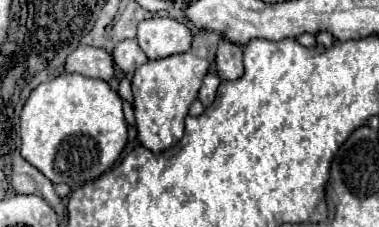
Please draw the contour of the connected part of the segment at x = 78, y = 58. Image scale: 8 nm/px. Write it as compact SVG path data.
M80 45L66 57L64 65L66 73L80 73L90 79L104 79L108 81L114 75L114 61L112 55L104 49Z

